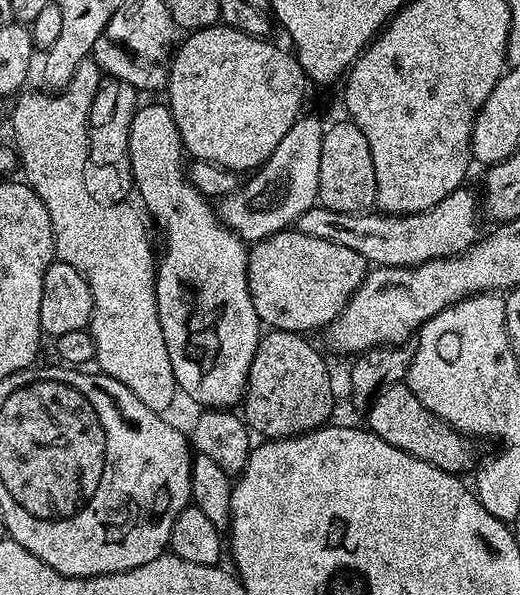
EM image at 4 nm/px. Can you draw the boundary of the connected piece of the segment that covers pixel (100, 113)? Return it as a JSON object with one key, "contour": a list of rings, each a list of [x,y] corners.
{"contour":[[[114,79],[99,87],[90,107],[90,151],[87,160],[85,187],[97,203],[118,205],[126,202],[134,190],[132,161],[129,159],[129,127],[139,106],[139,91],[131,84]]]}

